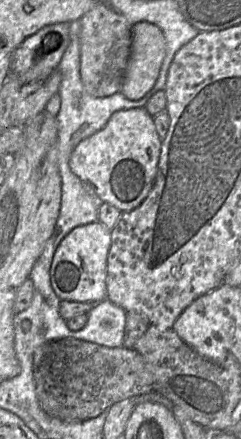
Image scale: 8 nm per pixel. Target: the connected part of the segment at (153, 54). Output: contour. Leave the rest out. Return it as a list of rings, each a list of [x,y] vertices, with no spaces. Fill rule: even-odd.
[[[147,21],[134,24],[131,56],[121,93],[130,100],[142,99],[155,85],[165,55],[163,31]]]

